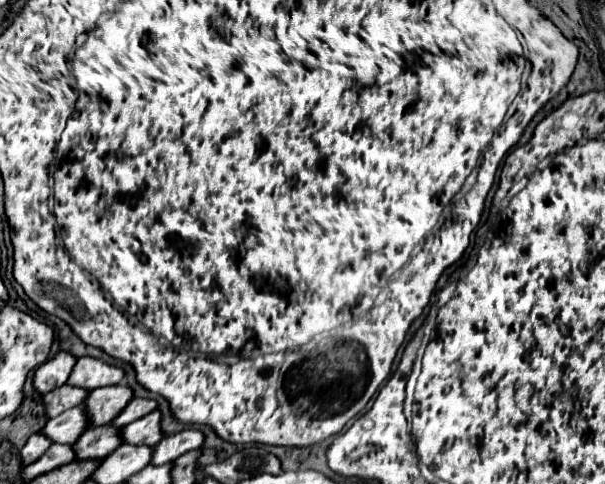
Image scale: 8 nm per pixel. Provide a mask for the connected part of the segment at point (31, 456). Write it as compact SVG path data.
M39 433L37 435L31 435L27 439L27 443L23 445L21 449L21 463L29 465L33 463L35 459L39 459L43 455L43 451L47 451L51 445L49 445L49 439L43 439Z

